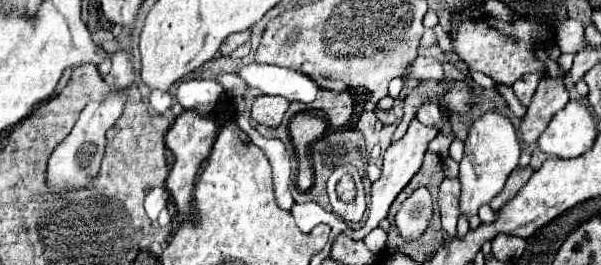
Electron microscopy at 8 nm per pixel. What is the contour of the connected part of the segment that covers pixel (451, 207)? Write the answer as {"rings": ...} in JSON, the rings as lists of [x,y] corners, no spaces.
{"rings":[[[444,179],[438,193],[438,207],[442,215],[442,235],[444,239],[452,239],[456,235],[456,221],[460,215],[460,181]]]}

